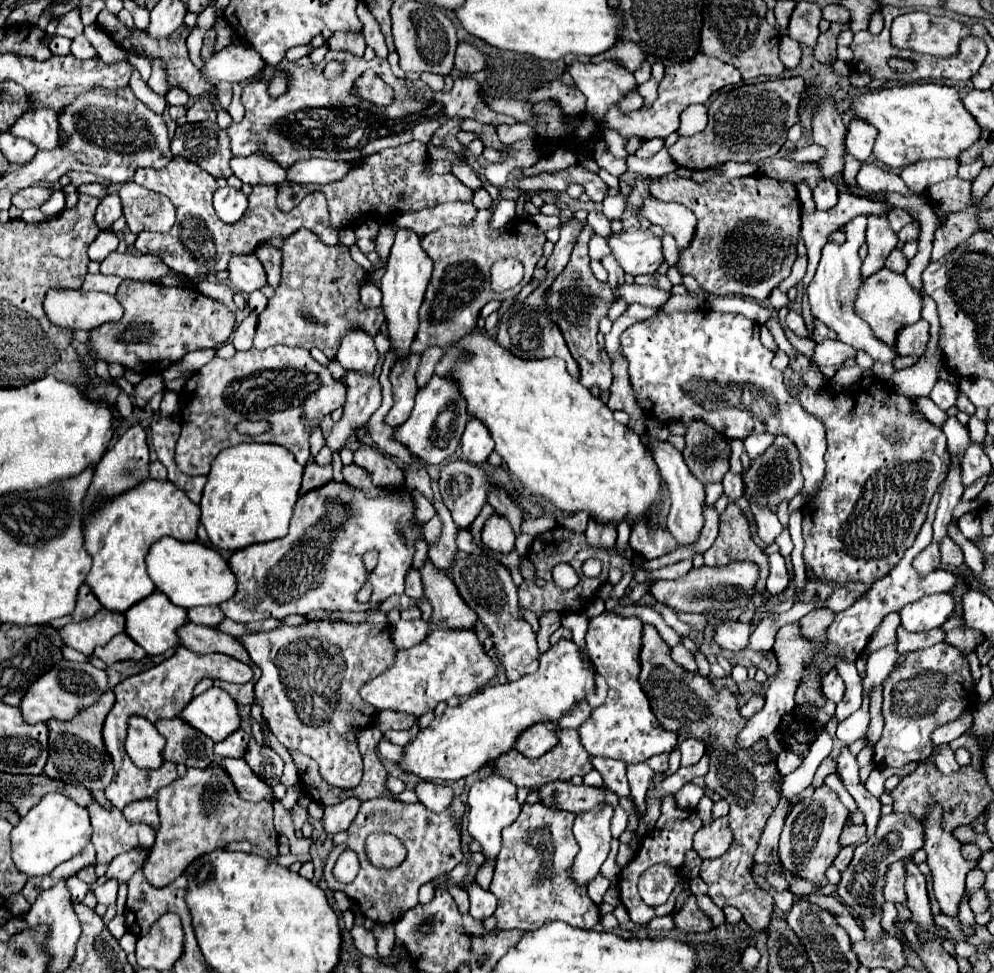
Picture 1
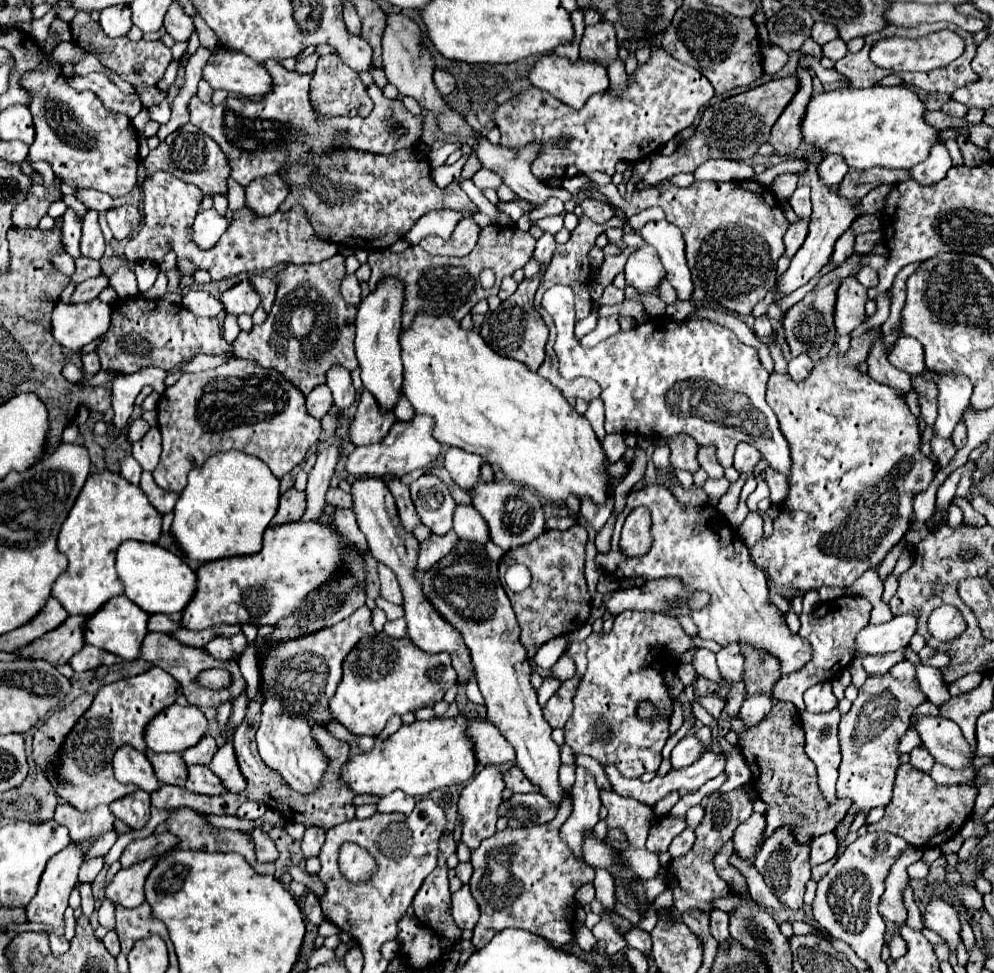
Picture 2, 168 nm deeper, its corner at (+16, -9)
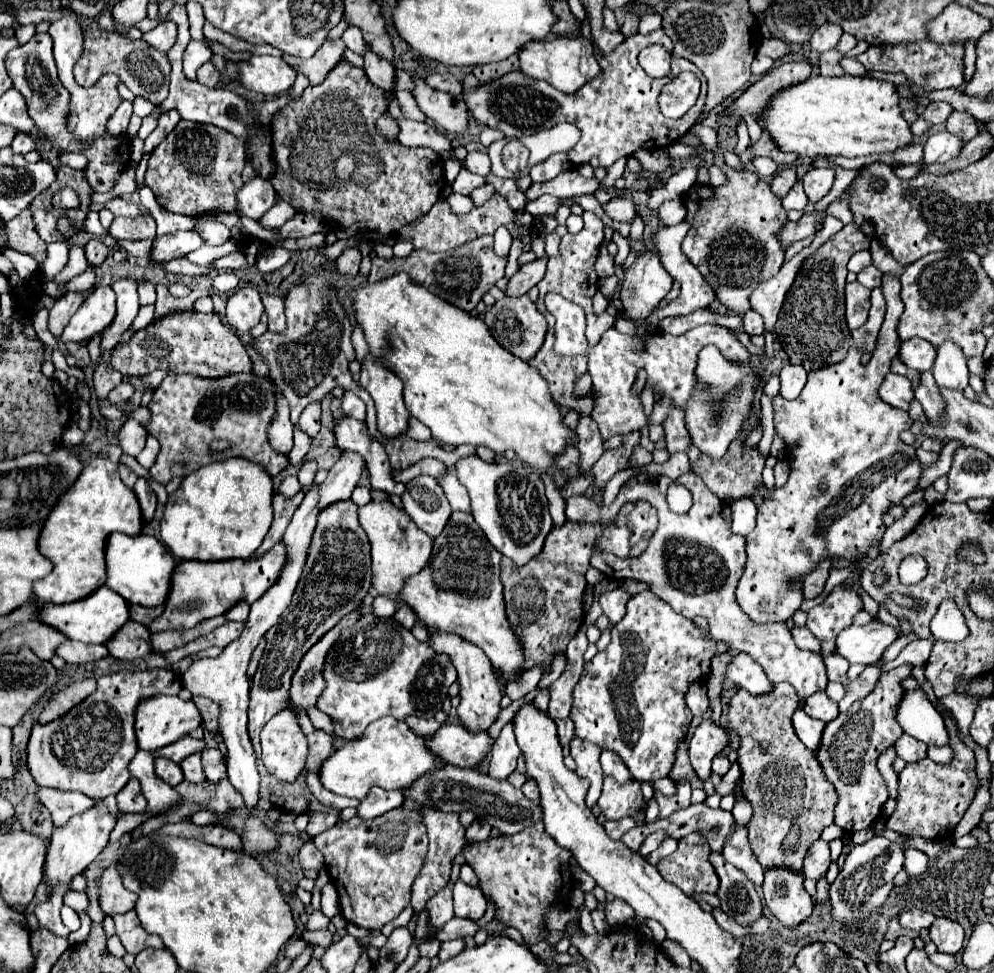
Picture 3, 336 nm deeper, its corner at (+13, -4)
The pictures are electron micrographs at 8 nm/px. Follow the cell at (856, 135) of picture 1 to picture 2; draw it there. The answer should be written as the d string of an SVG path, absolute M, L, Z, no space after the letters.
M826 155L818 167L818 173L826 185L840 183L846 171L848 171L848 165L844 163L844 159L840 159L840 155Z

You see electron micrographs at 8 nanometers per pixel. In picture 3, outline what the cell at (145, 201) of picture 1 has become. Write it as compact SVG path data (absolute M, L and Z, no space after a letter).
M143 214L137 218L115 218L109 234L115 240L151 240L155 238L155 220L151 214Z

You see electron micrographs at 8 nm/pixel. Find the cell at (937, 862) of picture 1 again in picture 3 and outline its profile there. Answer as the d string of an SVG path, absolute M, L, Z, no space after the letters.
M937 918L929 928L929 938L937 946L937 952L957 954L963 948L965 934L957 922L947 918Z

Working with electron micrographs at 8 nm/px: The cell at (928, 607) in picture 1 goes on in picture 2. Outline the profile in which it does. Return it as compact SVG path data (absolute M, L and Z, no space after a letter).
M896 615L892 621L882 625L868 625L856 635L856 651L862 655L890 653L902 649L910 643L918 629L918 619L914 615Z

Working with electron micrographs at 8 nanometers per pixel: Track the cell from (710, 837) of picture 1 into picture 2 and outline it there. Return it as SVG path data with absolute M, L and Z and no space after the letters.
M684 829L670 845L668 853L672 857L680 857L680 855L686 855L690 849L692 849L692 843L694 843L694 831L692 829Z

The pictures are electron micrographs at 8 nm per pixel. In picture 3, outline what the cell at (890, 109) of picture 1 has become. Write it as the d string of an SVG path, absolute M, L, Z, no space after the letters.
M849 74L839 78L811 76L805 82L783 88L783 92L779 90L761 110L757 122L783 152L795 152L809 158L857 158L893 152L895 148L913 142L913 134L897 108L897 100L895 84L885 80L855 78Z

